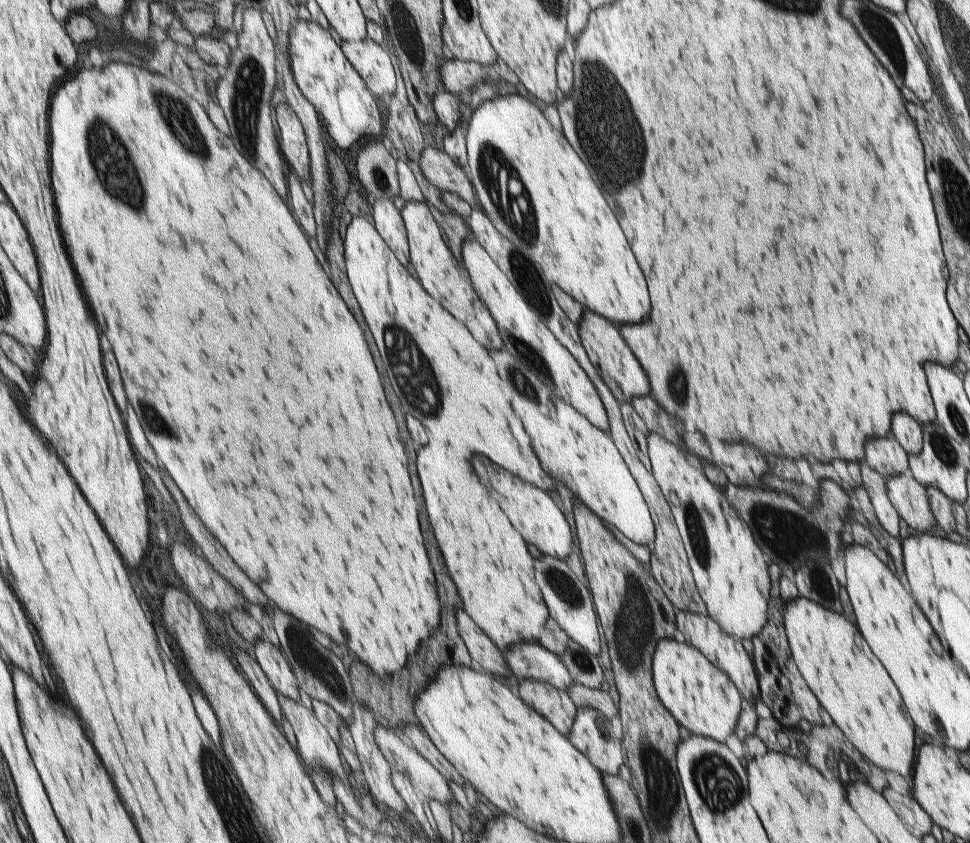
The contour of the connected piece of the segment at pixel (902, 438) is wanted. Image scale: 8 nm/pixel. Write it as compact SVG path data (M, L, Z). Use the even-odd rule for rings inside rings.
M900 411L891 417L891 432L907 454L916 455L923 448L923 428L910 414Z

